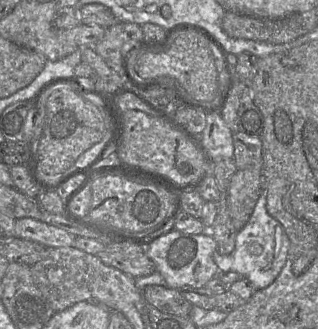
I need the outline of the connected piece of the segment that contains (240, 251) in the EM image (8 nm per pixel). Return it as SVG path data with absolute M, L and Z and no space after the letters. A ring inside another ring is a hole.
M263 190L248 223L236 234L234 251L229 255L222 255L216 251L213 254L213 260L221 273L237 272L241 274L256 291L264 289L274 282L286 263L289 247L290 241L283 226L267 212L266 191ZM251 243L258 243L262 246L260 255L255 256L249 253L248 246Z

